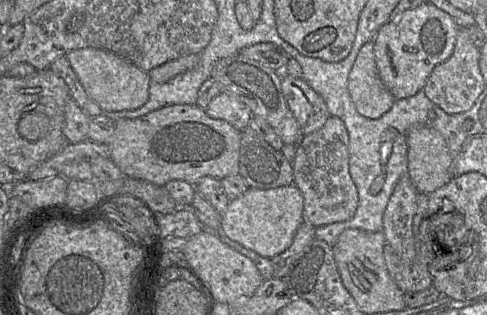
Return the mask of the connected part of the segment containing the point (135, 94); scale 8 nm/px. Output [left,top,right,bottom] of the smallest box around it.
[65,47,151,112]

